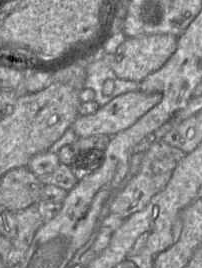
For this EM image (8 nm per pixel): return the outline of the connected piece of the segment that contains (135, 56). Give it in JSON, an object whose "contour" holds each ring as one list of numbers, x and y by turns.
{"contour":[[151,34,127,37,113,54,107,55,109,64,118,78,140,83,148,75,159,70,167,62,176,51,177,40,178,37,172,34]]}

